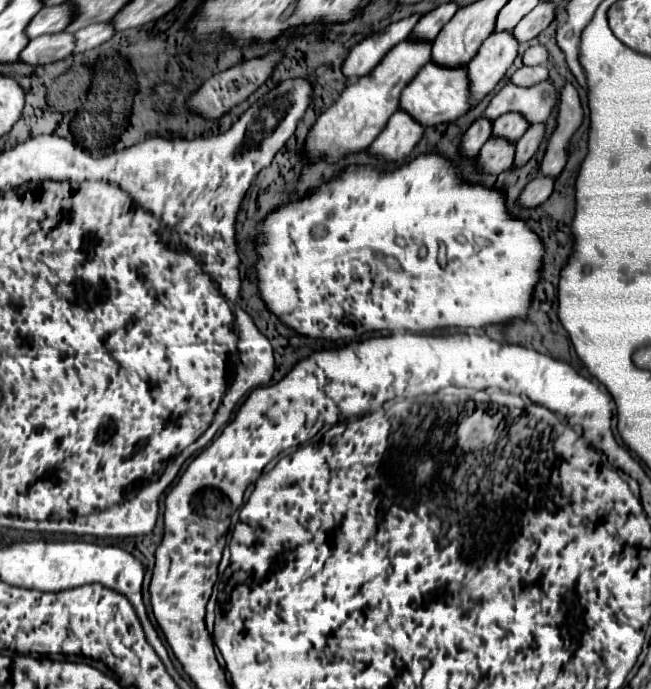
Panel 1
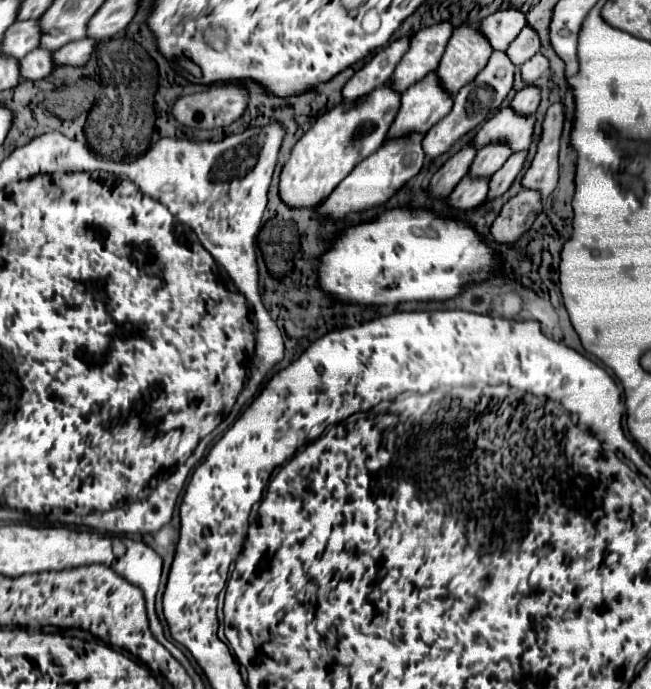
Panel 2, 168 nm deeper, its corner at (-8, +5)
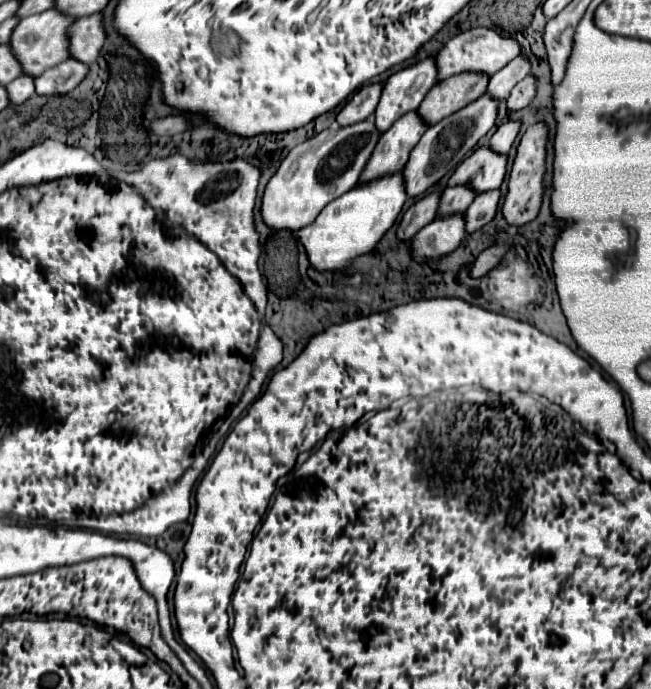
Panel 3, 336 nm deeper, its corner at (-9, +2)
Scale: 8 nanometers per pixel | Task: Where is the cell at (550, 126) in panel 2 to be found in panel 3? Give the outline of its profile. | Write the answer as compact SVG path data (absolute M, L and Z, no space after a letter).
M537 122L527 128L523 134L519 148L517 148L517 158L511 168L511 180L509 180L509 192L505 196L503 204L503 216L509 224L521 226L525 222L531 222L541 208L543 202L543 180L545 180L545 160L547 160L547 142L549 142L549 126L547 122Z

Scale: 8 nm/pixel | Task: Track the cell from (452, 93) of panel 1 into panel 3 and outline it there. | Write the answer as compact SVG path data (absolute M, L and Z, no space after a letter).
M411 110L399 118L377 142L371 160L367 162L359 182L363 178L379 178L379 174L391 174L391 170L399 170L409 160L409 152L419 142L423 132L427 130L427 122L419 116L417 110Z

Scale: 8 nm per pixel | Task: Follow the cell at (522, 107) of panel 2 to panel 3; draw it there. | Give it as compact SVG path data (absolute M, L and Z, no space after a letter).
M509 120L509 122L501 124L501 126L497 128L497 132L491 136L489 146L495 148L495 152L503 152L503 154L509 152L509 148L511 148L511 144L515 142L519 130L521 130L521 122L519 122L519 120Z

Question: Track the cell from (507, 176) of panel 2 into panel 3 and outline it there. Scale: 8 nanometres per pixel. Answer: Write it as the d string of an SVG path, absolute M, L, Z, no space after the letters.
M487 190L483 194L479 194L473 204L465 210L465 218L467 218L467 232L475 232L479 228L483 228L487 222L493 220L495 212L497 212L497 204L501 198L501 190Z

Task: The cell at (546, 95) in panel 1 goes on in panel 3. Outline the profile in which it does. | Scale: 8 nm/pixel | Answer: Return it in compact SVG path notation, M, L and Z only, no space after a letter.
M479 146L465 158L449 178L451 186L469 184L479 194L485 190L499 188L507 174L507 154L499 154L489 146Z

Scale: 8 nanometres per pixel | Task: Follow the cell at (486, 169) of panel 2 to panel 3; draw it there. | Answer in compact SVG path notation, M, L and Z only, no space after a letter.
M447 186L441 196L439 214L453 214L465 212L467 206L475 200L475 190L471 186Z

